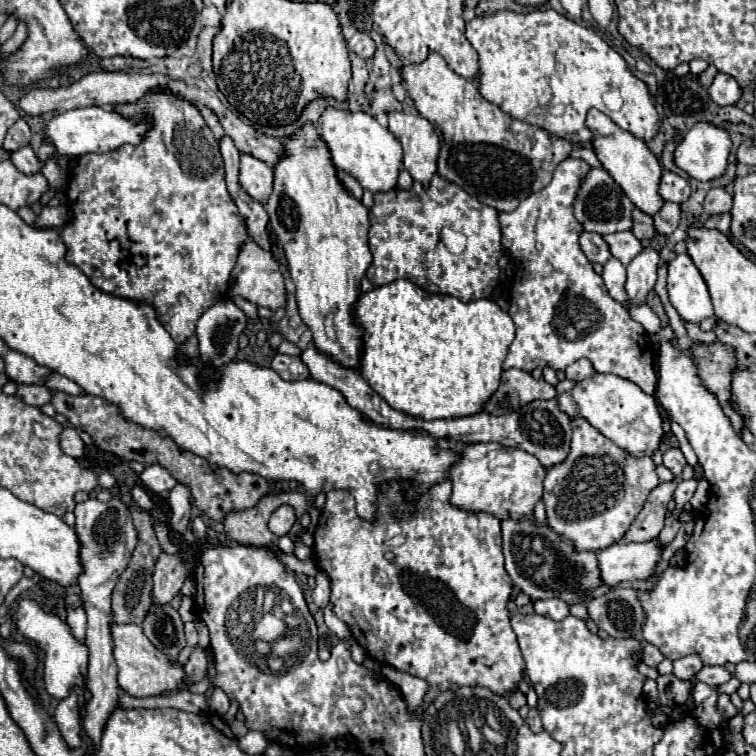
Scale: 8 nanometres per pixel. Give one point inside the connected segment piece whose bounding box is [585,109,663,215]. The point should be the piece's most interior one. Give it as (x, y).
(626, 158)

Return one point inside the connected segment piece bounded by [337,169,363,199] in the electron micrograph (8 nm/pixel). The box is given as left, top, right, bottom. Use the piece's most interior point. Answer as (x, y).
(351, 184)

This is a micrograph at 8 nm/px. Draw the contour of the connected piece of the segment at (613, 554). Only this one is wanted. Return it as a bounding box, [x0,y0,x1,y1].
[597,539,663,587]

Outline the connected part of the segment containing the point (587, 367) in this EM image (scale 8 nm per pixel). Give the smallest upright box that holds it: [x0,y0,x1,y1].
[565,359,593,381]

